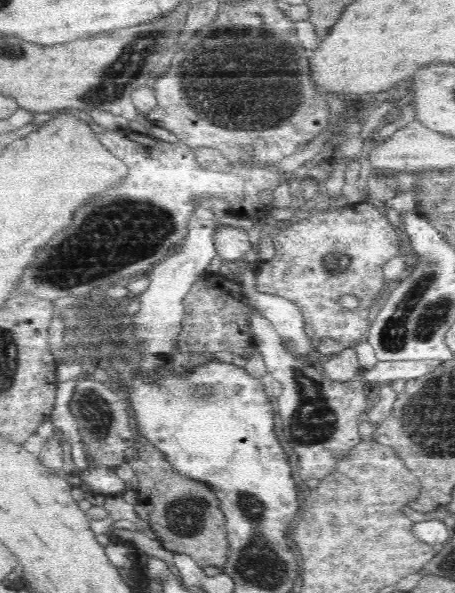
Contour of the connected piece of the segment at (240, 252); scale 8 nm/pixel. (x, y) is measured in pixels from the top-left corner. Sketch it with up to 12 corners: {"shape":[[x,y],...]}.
{"shape":[[220,226],[217,254],[228,261],[250,259],[244,228]]}

